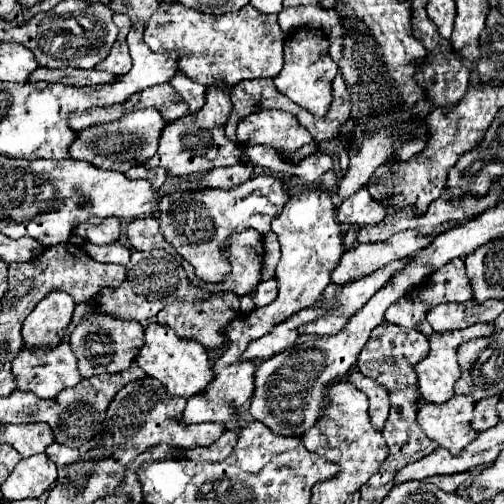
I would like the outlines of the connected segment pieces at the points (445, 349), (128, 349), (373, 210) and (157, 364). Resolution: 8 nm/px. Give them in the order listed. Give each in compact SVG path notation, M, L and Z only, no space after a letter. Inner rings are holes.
M473 324L473 326L467 326L463 330L449 330L449 332L433 332L429 342L431 342L431 350L429 354L415 364L415 372L417 372L417 378L419 378L419 390L423 392L423 398L427 402L435 402L435 404L441 404L445 400L449 400L453 396L453 386L455 382L459 380L459 364L457 364L457 346L461 342L467 342L471 338L479 338L479 336L487 336L487 334L493 334L493 326L491 324Z
M95 314L95 318L81 322L69 338L71 350L77 356L77 366L83 378L127 370L135 358L135 346L139 346L139 342L143 342L143 326L139 322L125 322L105 314Z
M367 186L359 188L353 196L343 200L343 204L337 210L339 222L359 224L359 226L379 224L385 218L385 214L387 214L387 210L385 210L383 202L371 198Z
M151 322L149 326L145 326L145 344L137 350L135 362L141 366L141 370L147 376L161 380L167 386L169 394L177 394L185 398L203 392L203 388L211 382L213 376L205 348L193 338L179 338L173 332L173 328L159 322Z

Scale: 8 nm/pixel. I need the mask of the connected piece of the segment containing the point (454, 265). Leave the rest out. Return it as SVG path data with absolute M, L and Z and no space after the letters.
M455 258L447 266L443 266L443 270L437 270L423 286L419 286L411 294L407 294L407 298L399 298L399 302L389 306L385 320L399 324L403 328L415 328L421 322L425 322L425 316L433 306L445 304L445 302L467 302L471 298L473 298L473 290L469 286L469 278L465 274L465 262L461 258Z

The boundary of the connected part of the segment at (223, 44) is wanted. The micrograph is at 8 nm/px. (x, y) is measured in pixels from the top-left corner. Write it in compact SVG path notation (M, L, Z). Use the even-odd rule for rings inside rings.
M159 4L151 22L145 26L145 42L155 54L179 54L179 70L203 84L225 80L227 84L237 84L251 78L273 78L283 66L283 32L277 24L275 14L263 14L251 4L243 6L239 12L229 14L203 14L193 8L175 4Z

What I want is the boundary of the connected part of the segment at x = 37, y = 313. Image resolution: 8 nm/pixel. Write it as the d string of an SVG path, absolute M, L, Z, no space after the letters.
M51 292L49 296L45 296L23 322L23 340L27 342L27 346L33 348L33 346L55 346L55 344L59 344L63 340L67 324L71 322L73 310L75 310L75 302L67 292Z

